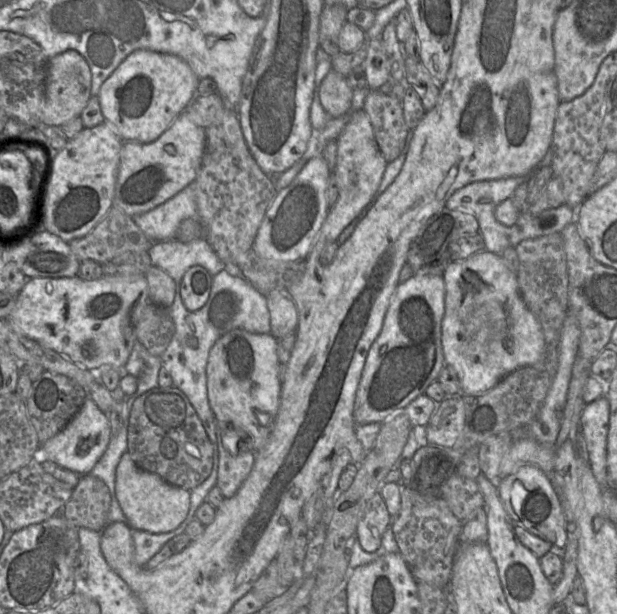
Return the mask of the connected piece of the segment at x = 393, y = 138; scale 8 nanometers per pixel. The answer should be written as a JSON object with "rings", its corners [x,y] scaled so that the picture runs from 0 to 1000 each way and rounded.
{"rings":[[[598,147],[588,181],[598,191],[619,254],[629,265],[640,261],[652,249],[665,213],[655,195],[652,166],[635,153]]]}

